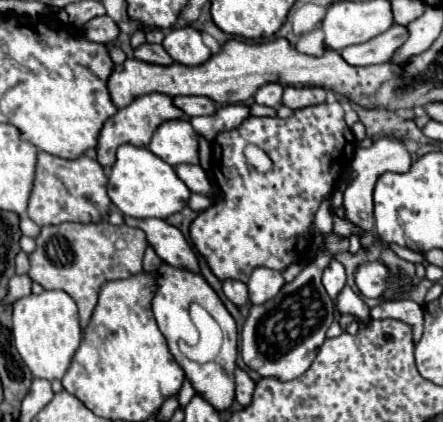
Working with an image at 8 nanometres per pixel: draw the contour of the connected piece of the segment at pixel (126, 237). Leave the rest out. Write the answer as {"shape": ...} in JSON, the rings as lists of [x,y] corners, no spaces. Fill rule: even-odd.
{"shape":[[[64,222],[58,226],[42,226],[40,234],[36,236],[36,250],[28,254],[28,276],[44,290],[64,290],[78,304],[80,326],[86,328],[96,306],[100,286],[108,280],[120,280],[140,274],[146,248],[148,242],[144,232],[126,224],[112,226],[108,222]]]}

